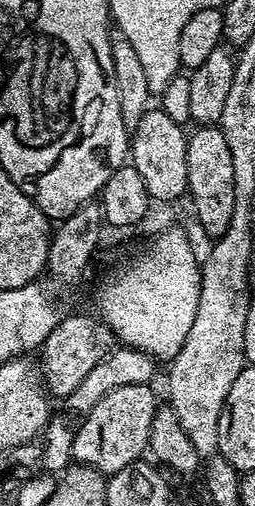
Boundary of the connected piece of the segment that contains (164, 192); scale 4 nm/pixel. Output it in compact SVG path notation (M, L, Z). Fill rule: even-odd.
M159 106L150 107L149 112L143 114L143 118L139 118L139 126L131 129L131 163L135 170L139 170L139 175L143 178L149 195L154 201L177 200L180 196L184 197L189 187L186 129L180 124L171 122L171 118L167 118L167 114L163 114L163 110Z

